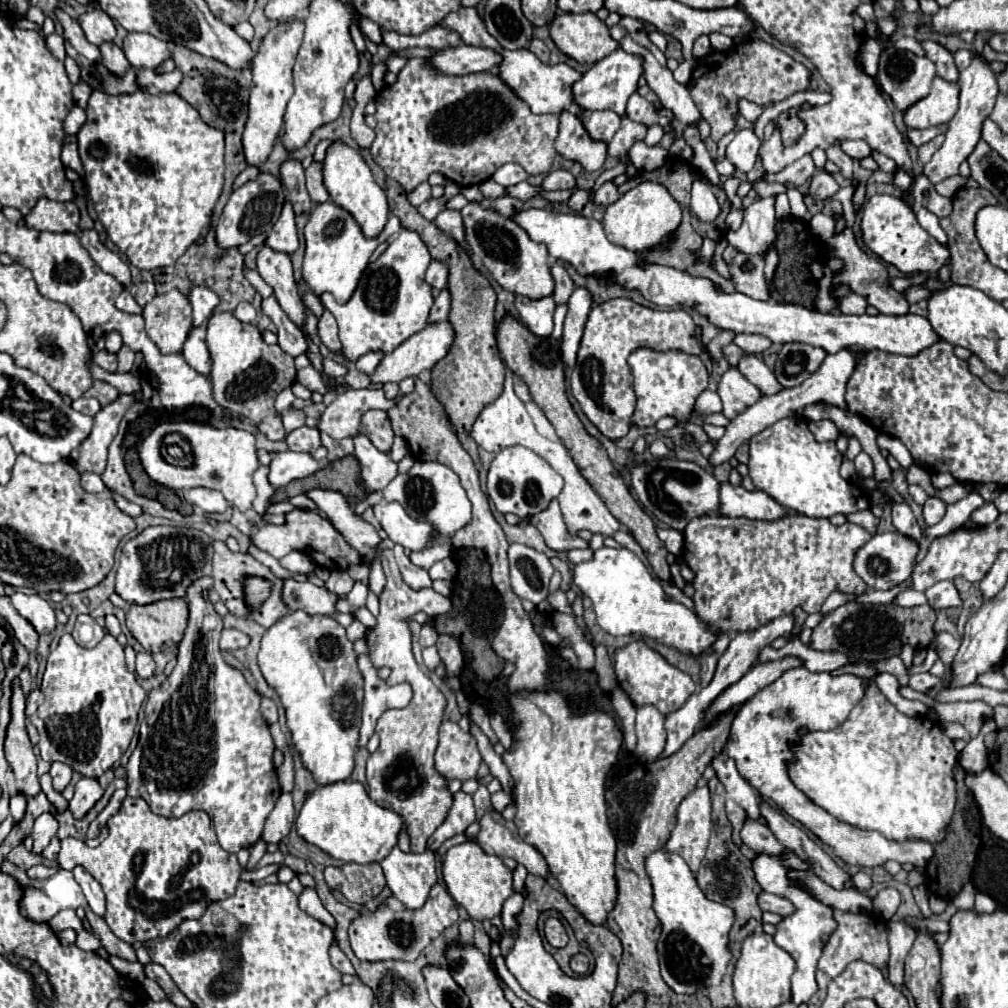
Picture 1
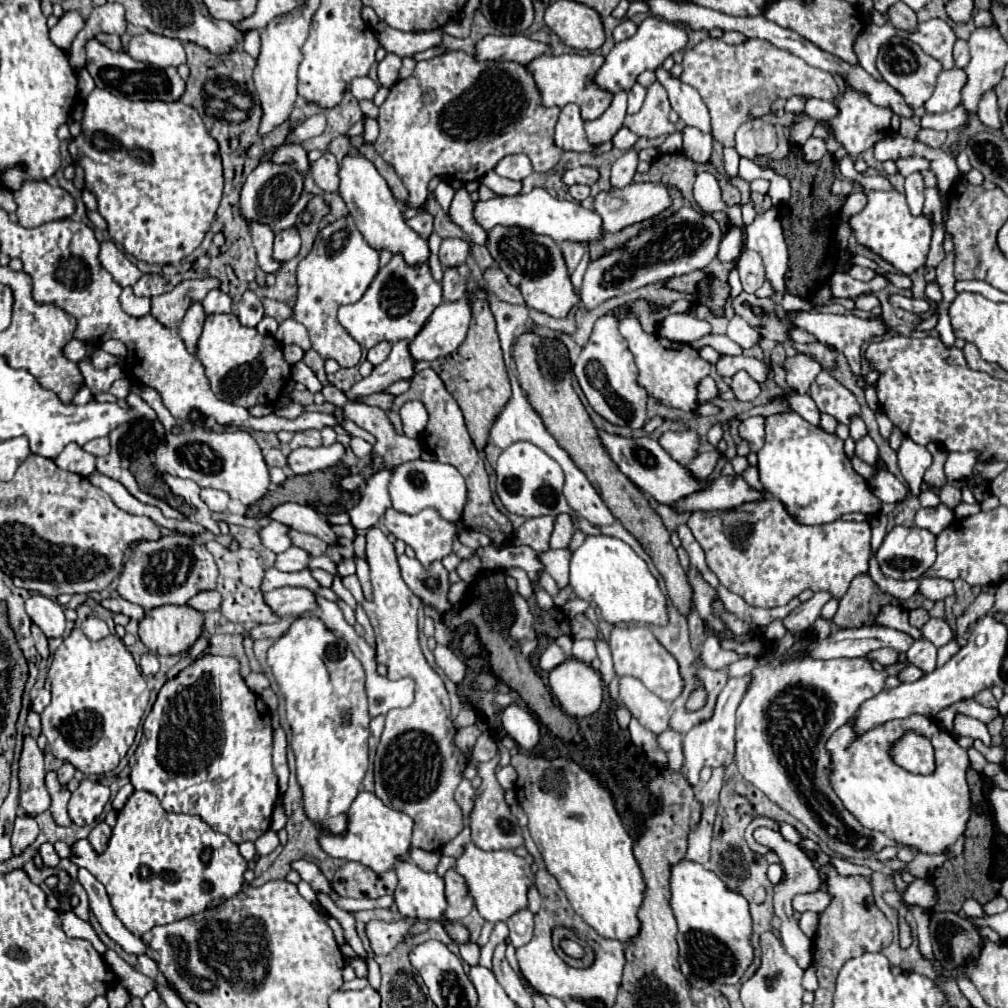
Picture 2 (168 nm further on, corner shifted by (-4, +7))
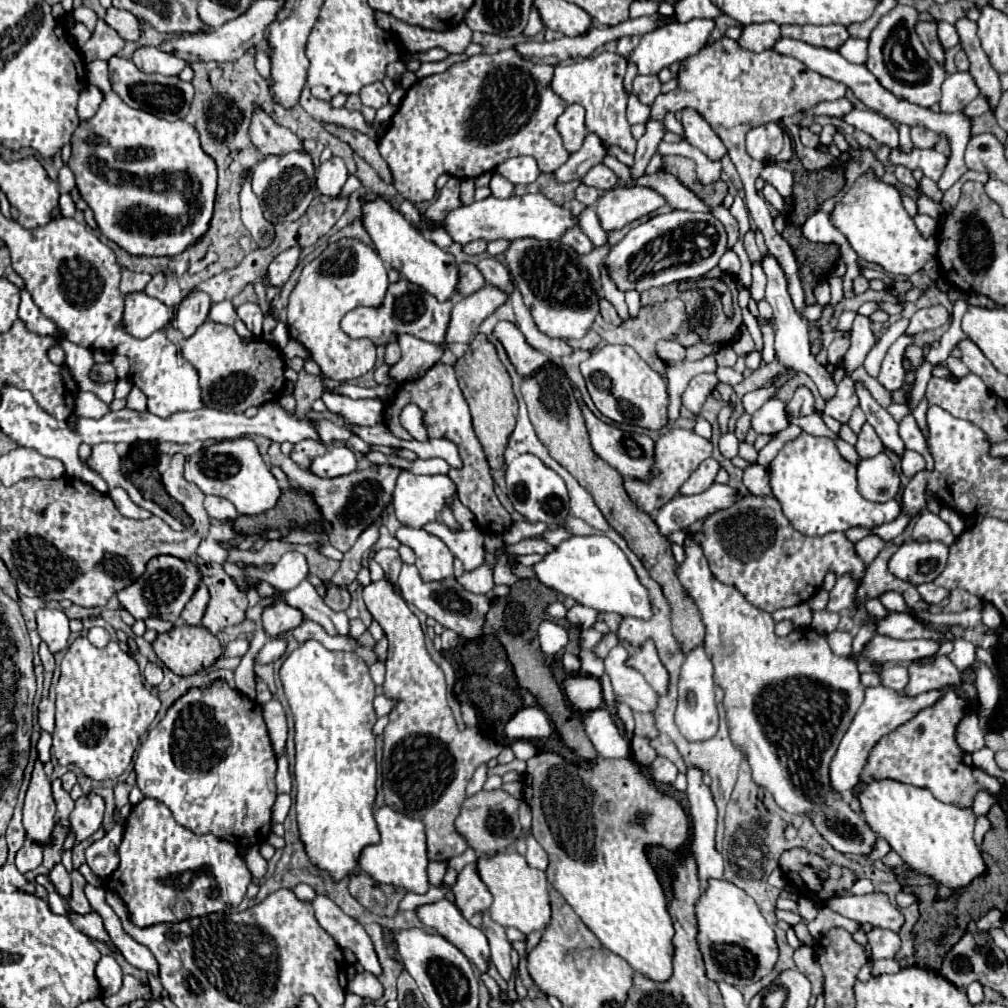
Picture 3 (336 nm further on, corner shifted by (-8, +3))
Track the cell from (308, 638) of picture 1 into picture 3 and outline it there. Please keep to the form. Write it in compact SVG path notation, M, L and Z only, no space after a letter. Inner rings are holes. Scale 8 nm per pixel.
M306 640L304 644L300 644L294 652L288 654L288 658L284 660L282 668L280 668L280 680L284 686L284 694L288 698L292 716L294 716L294 742L295 742L295 766L294 778L296 787L296 812L298 812L298 826L300 826L300 838L306 846L306 854L310 856L310 860L322 868L328 870L330 876L334 880L340 880L344 876L350 876L356 868L356 860L362 852L364 846L378 842L378 828L376 822L372 818L372 806L374 806L374 798L376 798L376 760L374 760L374 734L372 734L372 726L376 722L376 712L372 708L372 700L374 700L374 682L368 674L368 666L362 658L356 656L356 652L330 652L326 650L318 640Z

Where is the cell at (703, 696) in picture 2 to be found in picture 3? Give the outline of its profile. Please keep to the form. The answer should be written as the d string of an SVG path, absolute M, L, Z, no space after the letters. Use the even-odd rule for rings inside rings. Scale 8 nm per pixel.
M702 644L686 654L686 662L682 664L680 680L678 680L678 708L676 708L676 724L680 732L696 742L712 738L718 730L718 710L714 700L714 680L712 680L712 664L706 656Z

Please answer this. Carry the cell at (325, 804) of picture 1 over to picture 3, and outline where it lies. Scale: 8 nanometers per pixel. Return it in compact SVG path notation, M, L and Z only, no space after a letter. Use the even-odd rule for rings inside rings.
M388 806L376 808L374 810L374 820L378 824L380 832L380 842L370 844L362 848L358 856L358 868L366 874L370 874L374 880L382 884L394 884L394 886L404 886L410 892L424 894L430 884L426 876L426 834L424 834L424 824L420 820L408 818L400 812L394 812Z

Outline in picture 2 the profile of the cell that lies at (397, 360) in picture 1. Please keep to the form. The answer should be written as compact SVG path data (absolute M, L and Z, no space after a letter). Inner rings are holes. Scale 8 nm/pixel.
M470 300L442 302L430 316L426 328L410 340L410 352L416 360L436 360L456 352L464 342L472 320Z

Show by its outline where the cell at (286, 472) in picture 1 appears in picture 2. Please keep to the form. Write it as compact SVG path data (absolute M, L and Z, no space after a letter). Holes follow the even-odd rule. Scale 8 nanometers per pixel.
M340 442L320 448L298 448L292 450L292 454L288 456L288 466L292 468L294 474L310 474L340 464L344 454L346 448Z

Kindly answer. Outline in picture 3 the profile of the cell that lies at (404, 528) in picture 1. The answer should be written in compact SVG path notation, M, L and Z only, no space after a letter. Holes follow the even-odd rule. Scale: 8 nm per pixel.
M400 526L396 538L414 550L416 566L420 570L422 580L430 582L430 580L442 580L454 576L452 570L454 556L438 536L428 534L424 528Z

